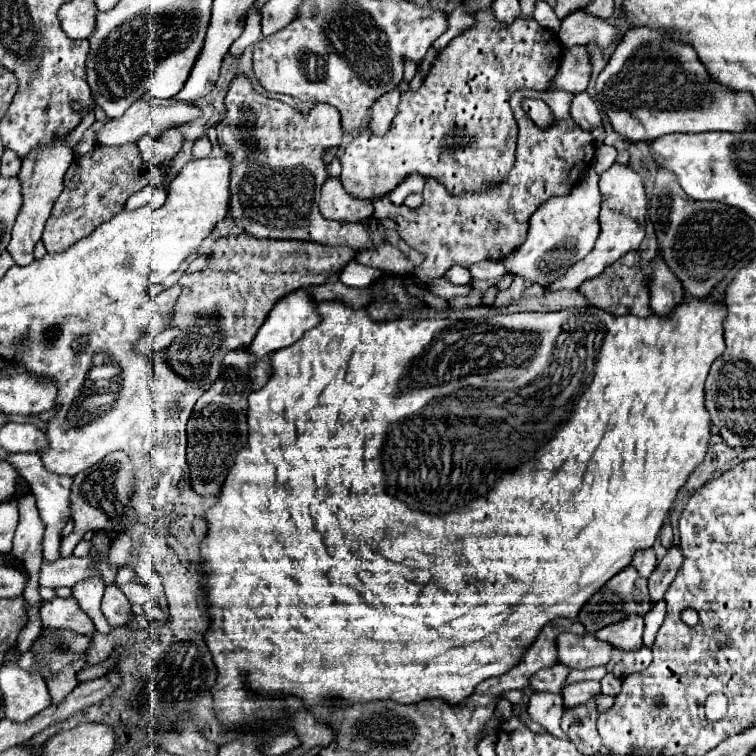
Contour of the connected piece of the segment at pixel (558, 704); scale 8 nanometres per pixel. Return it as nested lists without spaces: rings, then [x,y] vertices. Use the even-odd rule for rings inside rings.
[[[534,692],[530,702],[528,702],[528,716],[530,720],[538,722],[548,730],[548,734],[566,740],[568,736],[560,728],[560,718],[564,712],[562,704],[562,694],[552,694],[552,692]]]

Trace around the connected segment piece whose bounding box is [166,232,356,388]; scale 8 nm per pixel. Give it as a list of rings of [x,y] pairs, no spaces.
[[[246,232],[218,238],[214,242],[210,266],[206,270],[184,274],[180,278],[182,294],[174,308],[176,316],[172,326],[182,328],[182,336],[172,340],[172,344],[168,346],[166,350],[168,362],[180,376],[190,376],[190,380],[196,380],[202,388],[210,388],[212,382],[216,380],[216,374],[220,372],[220,360],[224,358],[224,352],[248,346],[254,340],[260,326],[264,324],[272,306],[282,296],[294,292],[296,288],[310,288],[336,280],[342,268],[348,262],[352,262],[354,256],[356,252],[350,246],[326,246],[306,240],[256,240]]]

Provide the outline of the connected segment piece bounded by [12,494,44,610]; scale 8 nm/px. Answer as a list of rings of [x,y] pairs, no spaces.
[[[32,494],[20,498],[18,510],[20,510],[20,520],[14,534],[12,556],[22,560],[28,574],[28,584],[24,588],[24,600],[26,600],[26,610],[28,610],[42,602],[38,578],[40,578],[40,566],[42,566],[44,524],[36,512],[36,500]]]

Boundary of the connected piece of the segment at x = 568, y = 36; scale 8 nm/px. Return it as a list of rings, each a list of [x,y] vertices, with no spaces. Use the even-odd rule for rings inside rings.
[[[584,8],[570,12],[564,20],[562,20],[562,28],[560,28],[560,42],[566,46],[572,44],[594,44],[600,50],[606,50],[610,44],[614,44],[616,36],[618,36],[618,28],[614,24],[610,24],[604,18],[598,18],[590,12],[586,12]]]

